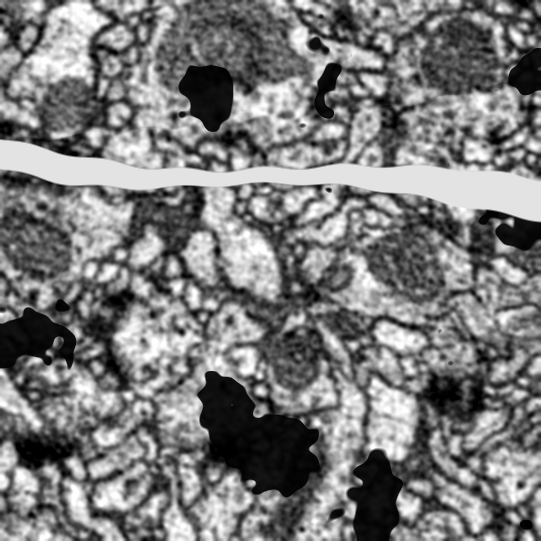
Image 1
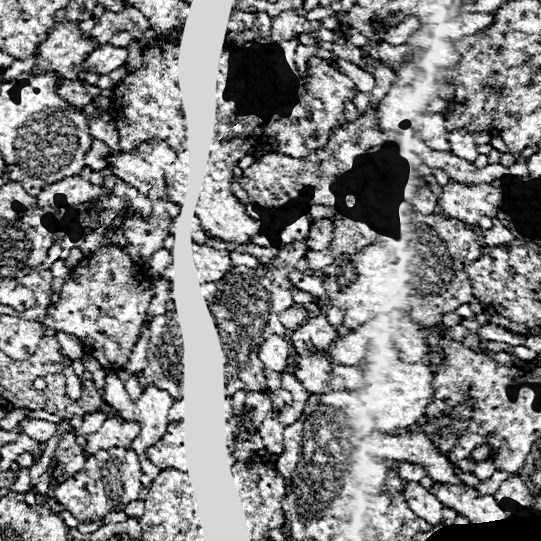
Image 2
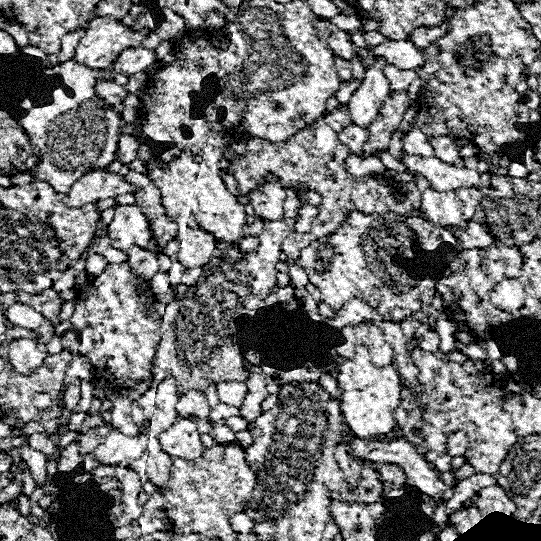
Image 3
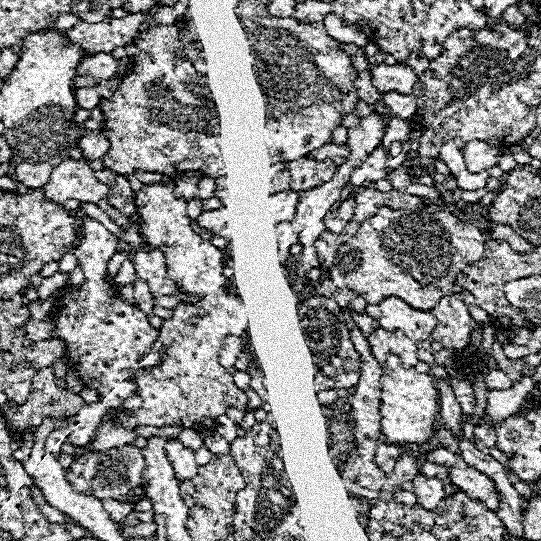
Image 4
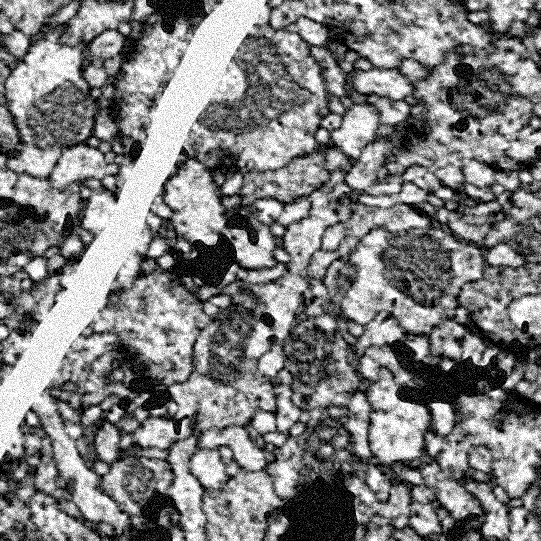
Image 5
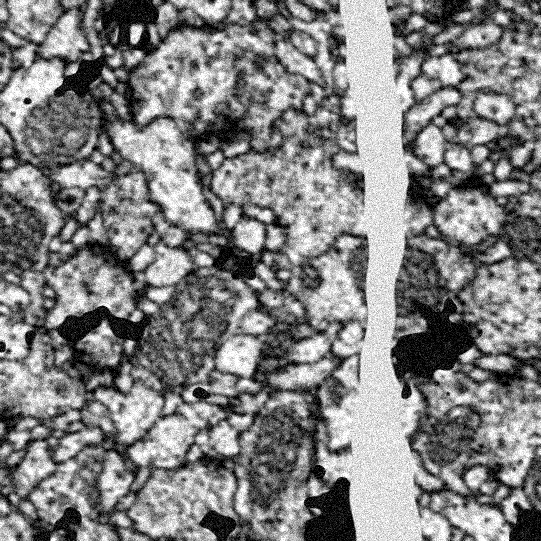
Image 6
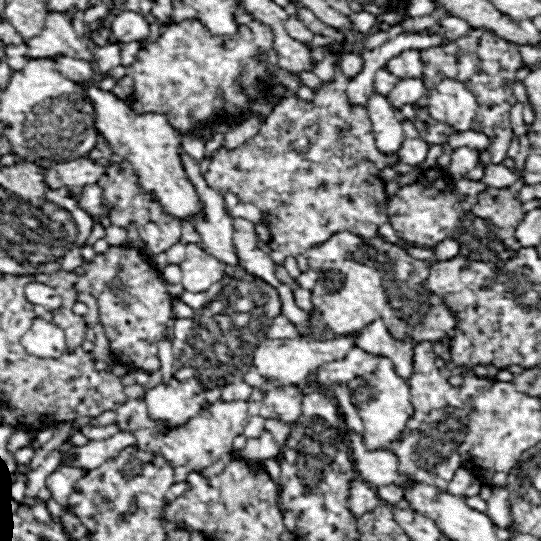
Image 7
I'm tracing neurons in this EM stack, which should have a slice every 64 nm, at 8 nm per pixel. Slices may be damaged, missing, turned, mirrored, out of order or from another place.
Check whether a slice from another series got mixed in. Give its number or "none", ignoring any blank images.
none

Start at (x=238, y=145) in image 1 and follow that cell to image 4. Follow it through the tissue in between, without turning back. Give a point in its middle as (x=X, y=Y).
(x=186, y=185)

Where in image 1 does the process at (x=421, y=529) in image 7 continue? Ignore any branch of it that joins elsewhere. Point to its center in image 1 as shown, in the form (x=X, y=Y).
(x=408, y=505)

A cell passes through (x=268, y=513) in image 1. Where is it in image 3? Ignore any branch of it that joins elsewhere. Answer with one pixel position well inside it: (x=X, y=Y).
(x=295, y=443)

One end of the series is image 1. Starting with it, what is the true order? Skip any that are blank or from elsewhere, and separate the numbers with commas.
1, 4, 5, 3, 2, 6, 7

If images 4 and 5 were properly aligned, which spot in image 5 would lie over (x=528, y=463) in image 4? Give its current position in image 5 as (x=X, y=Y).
(x=519, y=483)

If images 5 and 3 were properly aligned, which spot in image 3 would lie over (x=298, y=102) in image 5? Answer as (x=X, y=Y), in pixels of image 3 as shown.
(x=309, y=76)

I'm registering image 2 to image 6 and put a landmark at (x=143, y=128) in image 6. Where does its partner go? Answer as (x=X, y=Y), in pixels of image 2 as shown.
(x=130, y=147)

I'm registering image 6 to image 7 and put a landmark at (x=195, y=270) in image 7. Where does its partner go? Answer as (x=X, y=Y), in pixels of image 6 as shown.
(x=160, y=268)

